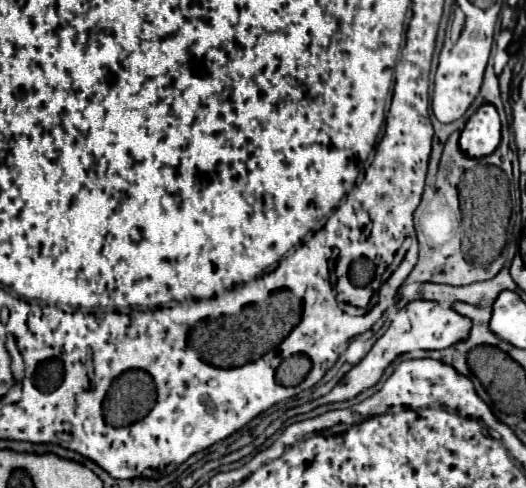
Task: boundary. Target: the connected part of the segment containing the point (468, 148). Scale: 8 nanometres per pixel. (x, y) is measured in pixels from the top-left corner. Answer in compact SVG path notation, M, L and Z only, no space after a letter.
M484 104L468 120L460 136L460 150L470 158L482 158L492 154L500 144L500 116L494 104Z

